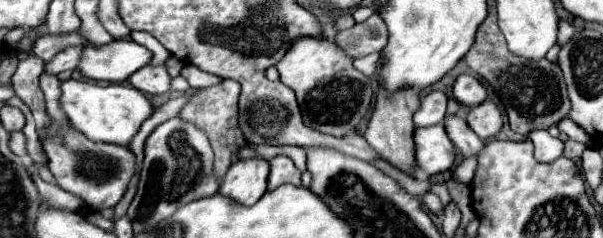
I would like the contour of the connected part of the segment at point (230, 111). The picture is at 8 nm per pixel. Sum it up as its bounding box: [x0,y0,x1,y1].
[179,79,247,177]

